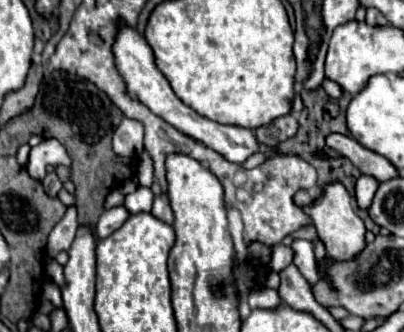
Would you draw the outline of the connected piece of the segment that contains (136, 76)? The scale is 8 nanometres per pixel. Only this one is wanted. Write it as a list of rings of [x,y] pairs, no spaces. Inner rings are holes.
[[[122,25],[120,31],[118,31],[118,37],[116,37],[116,43],[114,43],[112,51],[114,51],[114,57],[116,57],[116,67],[118,67],[120,75],[124,77],[124,81],[128,85],[128,93],[132,97],[136,97],[138,101],[142,101],[152,113],[162,117],[166,123],[170,123],[172,127],[176,127],[184,135],[194,137],[196,141],[200,141],[206,147],[214,149],[216,153],[220,153],[230,163],[244,163],[252,153],[256,153],[260,149],[260,145],[256,141],[256,135],[250,129],[234,127],[234,125],[220,125],[216,121],[210,121],[210,119],[198,115],[188,105],[184,105],[176,97],[176,93],[172,91],[168,79],[156,67],[154,53],[152,53],[150,45],[146,43],[146,39],[142,35],[138,35],[138,31]]]

